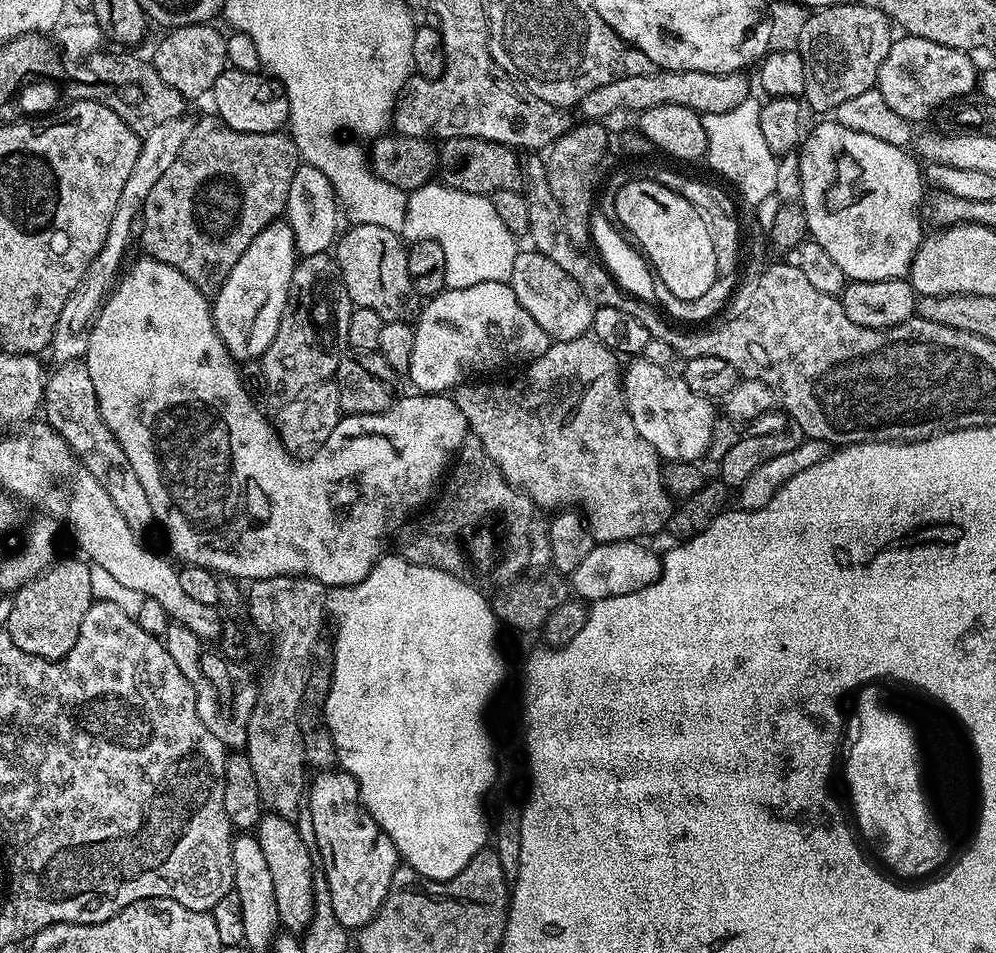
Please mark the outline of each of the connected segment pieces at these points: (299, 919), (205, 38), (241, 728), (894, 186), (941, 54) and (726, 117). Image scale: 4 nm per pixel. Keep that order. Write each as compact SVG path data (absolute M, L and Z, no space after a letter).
M264 814L254 832L257 842L262 846L262 854L270 866L270 875L274 881L274 899L278 901L280 923L289 933L303 933L314 914L314 856L299 837L299 830L289 817Z
M211 23L187 24L181 28L171 29L160 40L156 53L150 56L150 63L158 70L158 78L166 86L174 86L178 94L185 98L211 93L216 79L222 75L227 65L226 36L222 31L211 28Z
M175 622L169 623L165 627L163 636L165 648L174 662L177 663L182 676L190 682L191 689L195 692L195 709L198 710L198 718L202 721L202 726L222 742L225 749L240 750L247 745L248 741L248 722L250 714L256 705L259 696L258 686L255 679L252 680L249 672L239 661L228 660L219 654L209 643L198 638L192 630Z
M828 118L812 133L803 137L798 148L801 196L807 235L834 258L834 263L849 281L886 281L905 279L913 256L924 237L919 210L925 197L921 165L905 148L891 146L870 134L846 130L846 126Z
M907 34L893 39L890 50L876 75L876 91L886 98L890 110L909 122L928 116L939 104L947 105L959 96L967 96L977 87L978 67L963 48L951 48L926 38Z
M749 96L732 110L706 112L701 115L706 131L706 164L724 176L742 195L743 200L756 206L774 194L779 159L772 152L761 130L761 99Z

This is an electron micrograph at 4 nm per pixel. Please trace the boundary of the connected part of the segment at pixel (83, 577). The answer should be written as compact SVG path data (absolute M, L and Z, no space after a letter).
M57 559L45 572L16 589L6 631L18 650L43 660L60 660L70 654L74 642L78 642L82 618L86 618L86 610L90 610L94 602L90 590L90 567L80 560Z

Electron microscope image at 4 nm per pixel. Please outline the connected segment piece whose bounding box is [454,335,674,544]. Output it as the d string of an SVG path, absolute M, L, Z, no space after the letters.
M582 335L572 341L549 343L546 354L542 354L538 359L531 361L525 367L529 368L521 376L516 376L513 380L506 381L505 384L468 385L468 382L464 382L454 392L456 405L458 410L462 410L462 414L466 418L469 433L478 437L485 454L496 463L496 468L503 474L508 483L513 488L519 488L520 491L526 493L535 507L540 510L542 508L560 510L565 506L576 506L580 500L581 506L579 505L579 507L583 509L582 515L586 521L586 527L601 544L614 544L617 540L644 538L640 536L648 536L651 532L658 531L659 528L663 529L674 511L673 497L669 496L662 482L662 474L660 473L662 457L652 449L650 442L646 442L646 438L642 438L642 434L638 434L638 430L634 430L634 422L630 418L628 409L624 406L622 376L618 368L616 372L616 360L617 357L605 344L600 344L596 339L589 338L587 335Z

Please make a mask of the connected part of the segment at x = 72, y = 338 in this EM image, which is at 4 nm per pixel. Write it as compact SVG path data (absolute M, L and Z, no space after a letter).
M185 114L178 118L170 118L170 122L154 126L154 130L150 130L141 139L138 162L134 162L134 170L130 170L130 178L126 178L126 186L122 186L122 194L118 198L118 207L114 209L114 219L110 221L110 230L106 233L104 245L86 266L86 272L82 274L78 286L74 286L70 298L66 298L66 306L62 306L62 312L58 314L50 345L50 353L52 352L56 362L76 362L87 353L88 333L92 331L93 319L117 283L125 267L124 251L133 243L130 222L143 213L146 198L150 190L154 190L154 182L158 182L158 178L162 178L166 170L170 170L174 158L178 158L182 150L182 142L190 138L190 130L194 123L193 117L190 116Z

